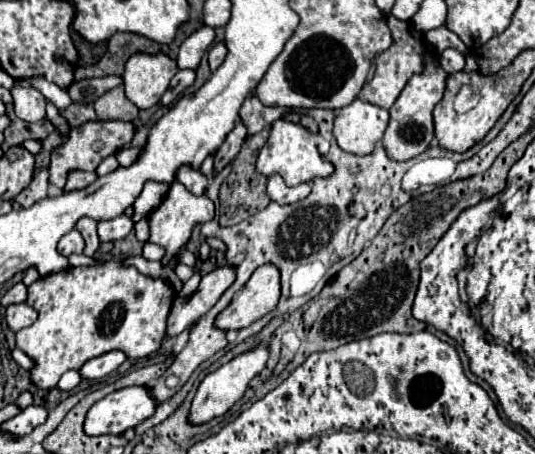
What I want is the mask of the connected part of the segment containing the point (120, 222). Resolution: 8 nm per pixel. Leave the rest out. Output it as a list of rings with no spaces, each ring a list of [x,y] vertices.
[[[119,215],[109,221],[99,221],[97,223],[97,233],[101,241],[117,241],[125,239],[133,231],[133,219],[127,215]]]

